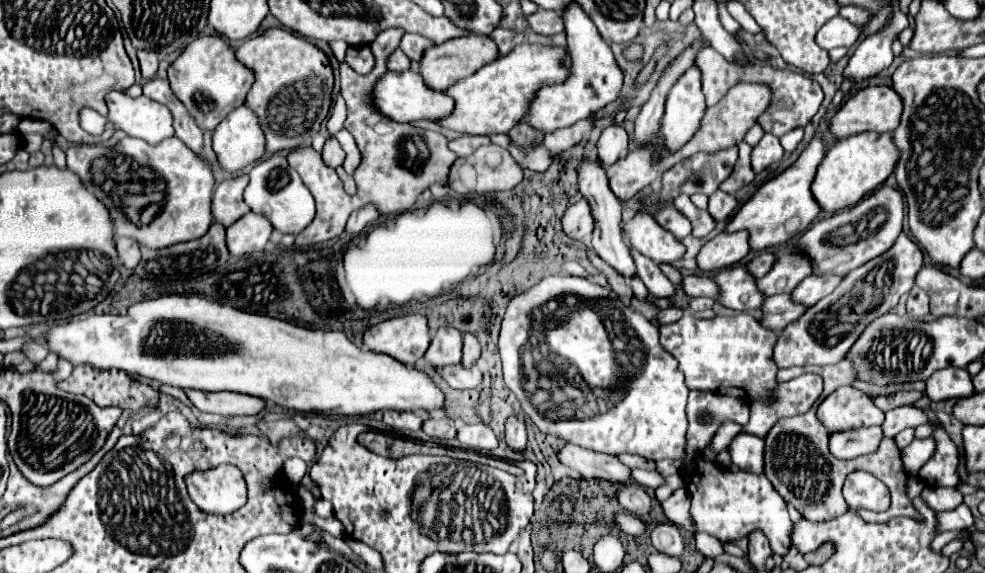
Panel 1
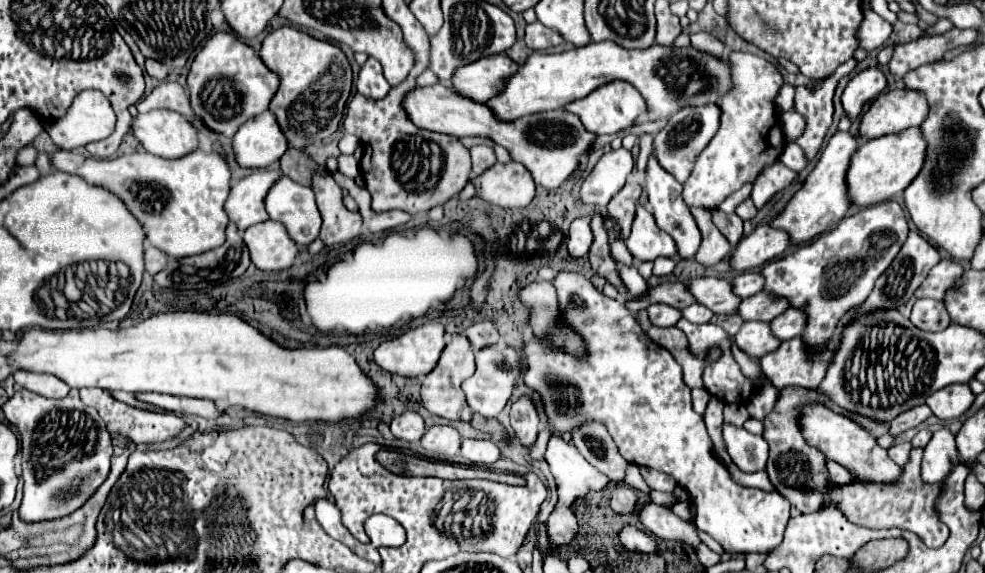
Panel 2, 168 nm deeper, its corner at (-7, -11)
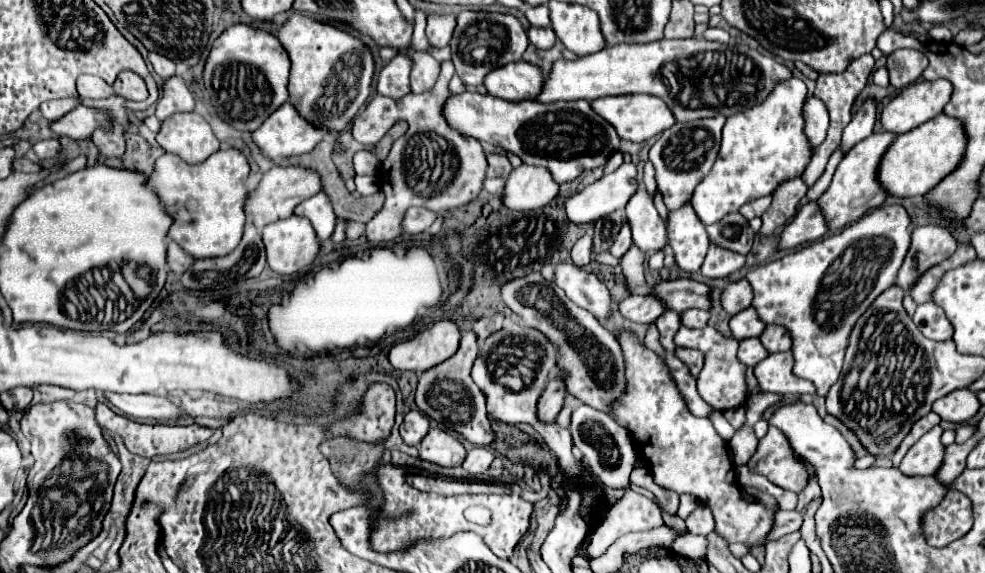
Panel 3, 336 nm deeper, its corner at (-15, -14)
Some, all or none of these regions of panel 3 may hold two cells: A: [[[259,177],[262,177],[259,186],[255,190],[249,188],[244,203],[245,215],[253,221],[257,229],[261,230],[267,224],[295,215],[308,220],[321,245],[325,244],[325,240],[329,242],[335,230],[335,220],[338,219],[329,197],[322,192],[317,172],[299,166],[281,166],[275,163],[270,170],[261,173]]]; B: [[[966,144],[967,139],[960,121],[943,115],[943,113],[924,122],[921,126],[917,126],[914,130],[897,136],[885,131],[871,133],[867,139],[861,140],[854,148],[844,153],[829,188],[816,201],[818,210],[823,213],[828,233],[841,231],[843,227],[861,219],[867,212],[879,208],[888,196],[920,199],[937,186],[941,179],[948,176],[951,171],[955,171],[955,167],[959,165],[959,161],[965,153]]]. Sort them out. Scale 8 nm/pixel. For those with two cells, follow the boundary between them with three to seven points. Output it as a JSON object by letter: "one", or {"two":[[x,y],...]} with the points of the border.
{"A":{"two":[[321,191],[319,190],[303,199],[293,209],[293,214]]},"B":{"two":[[896,136],[883,152],[877,164],[878,183],[888,195]]}}

